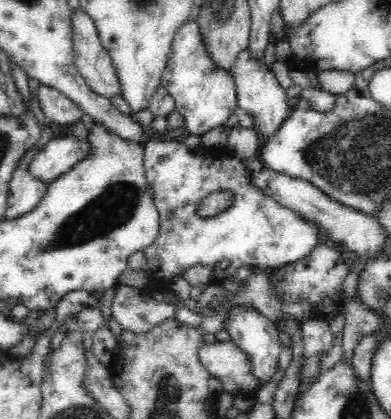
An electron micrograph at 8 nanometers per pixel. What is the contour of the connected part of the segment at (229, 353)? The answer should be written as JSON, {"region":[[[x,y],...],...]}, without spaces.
{"region":[[[233,341],[203,342],[197,349],[197,358],[212,377],[221,380],[223,391],[237,395],[259,389],[258,381],[250,372],[249,358]]]}

